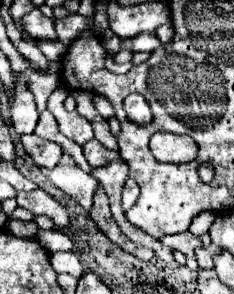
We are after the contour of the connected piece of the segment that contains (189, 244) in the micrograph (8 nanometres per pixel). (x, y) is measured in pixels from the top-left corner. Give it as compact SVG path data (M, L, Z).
M182 232L182 234L174 234L174 236L166 236L166 238L162 238L162 242L168 244L168 246L172 246L172 248L178 248L178 250L182 250L182 252L188 252L186 256L192 256L194 248L196 248L196 246L202 246L200 238L194 236L194 234L190 234L190 232Z

